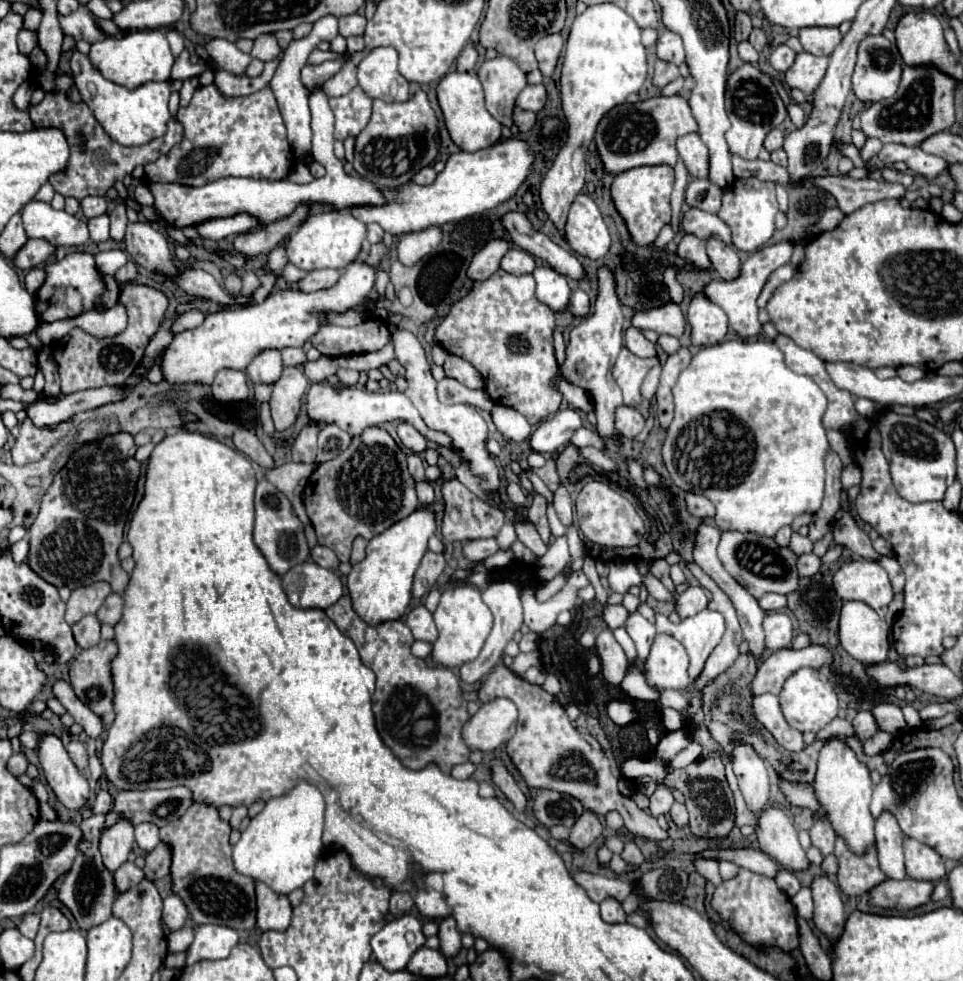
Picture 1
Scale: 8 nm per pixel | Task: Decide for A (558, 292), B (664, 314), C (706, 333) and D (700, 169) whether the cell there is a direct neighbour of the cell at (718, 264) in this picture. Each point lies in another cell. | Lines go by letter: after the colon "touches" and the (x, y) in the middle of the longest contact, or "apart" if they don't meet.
A: apart
B: apart
C: apart
D: apart

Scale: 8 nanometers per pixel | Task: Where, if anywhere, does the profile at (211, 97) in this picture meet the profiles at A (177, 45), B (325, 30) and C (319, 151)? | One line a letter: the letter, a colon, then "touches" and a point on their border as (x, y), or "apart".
A: apart
B: touches (282, 122)
C: touches (216, 180)

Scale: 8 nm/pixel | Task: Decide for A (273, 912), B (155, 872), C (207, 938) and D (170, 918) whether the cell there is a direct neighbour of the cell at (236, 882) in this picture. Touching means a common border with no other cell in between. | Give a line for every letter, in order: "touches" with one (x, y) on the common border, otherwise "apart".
A: touches (256, 905)
B: touches (171, 853)
C: touches (222, 924)
D: touches (182, 900)

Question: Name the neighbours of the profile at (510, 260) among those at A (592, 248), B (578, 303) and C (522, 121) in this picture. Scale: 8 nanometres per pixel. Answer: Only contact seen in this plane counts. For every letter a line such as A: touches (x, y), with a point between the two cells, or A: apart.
A: apart
B: apart
C: apart

